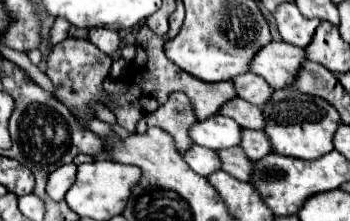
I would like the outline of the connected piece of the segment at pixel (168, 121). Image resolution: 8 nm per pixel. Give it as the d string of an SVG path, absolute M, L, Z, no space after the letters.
M174 92L174 94L170 94L170 98L164 106L160 106L156 112L146 114L138 122L136 132L144 134L150 126L158 126L158 128L166 130L170 136L174 136L178 150L186 152L194 146L194 142L188 136L188 130L194 122L196 122L196 116L194 116L190 98L182 92Z

